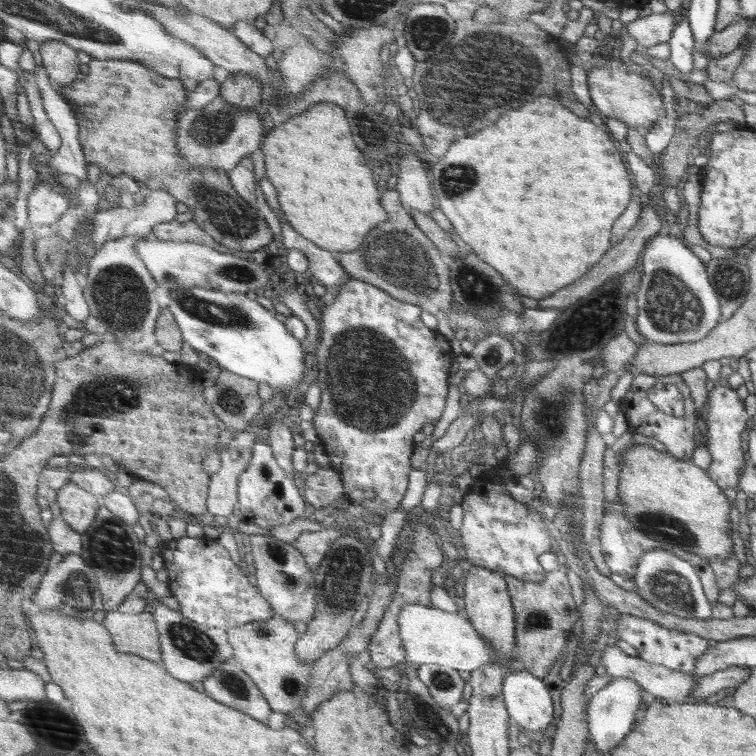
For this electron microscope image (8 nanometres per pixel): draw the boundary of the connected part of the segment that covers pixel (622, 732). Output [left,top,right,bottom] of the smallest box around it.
[588,678,644,753]

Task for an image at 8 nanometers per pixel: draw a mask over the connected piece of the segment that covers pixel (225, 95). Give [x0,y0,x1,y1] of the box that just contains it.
[219,73,262,111]

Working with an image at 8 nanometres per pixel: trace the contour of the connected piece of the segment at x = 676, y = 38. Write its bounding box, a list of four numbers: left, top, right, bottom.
[668,16,694,75]

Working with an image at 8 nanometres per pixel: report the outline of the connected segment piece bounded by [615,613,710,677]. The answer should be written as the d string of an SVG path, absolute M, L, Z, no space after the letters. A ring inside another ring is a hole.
M621 613L615 631L619 640L628 642L636 648L638 656L645 661L668 667L669 669L696 676L696 662L709 649L708 639L692 632L682 632L678 629L669 629L653 620L638 618Z

